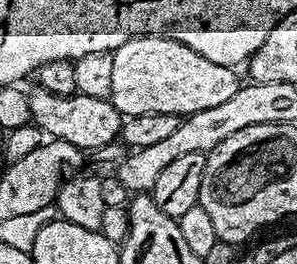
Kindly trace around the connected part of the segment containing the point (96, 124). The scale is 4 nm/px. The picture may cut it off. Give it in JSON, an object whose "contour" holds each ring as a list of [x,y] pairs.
{"contour":[[[34,86],[32,90],[28,92],[33,118],[32,126],[46,131],[49,139],[67,141],[71,145],[80,147],[82,152],[89,153],[107,146],[112,139],[116,140],[120,136],[123,116],[109,99],[79,94],[47,93],[47,89],[39,86]]]}

